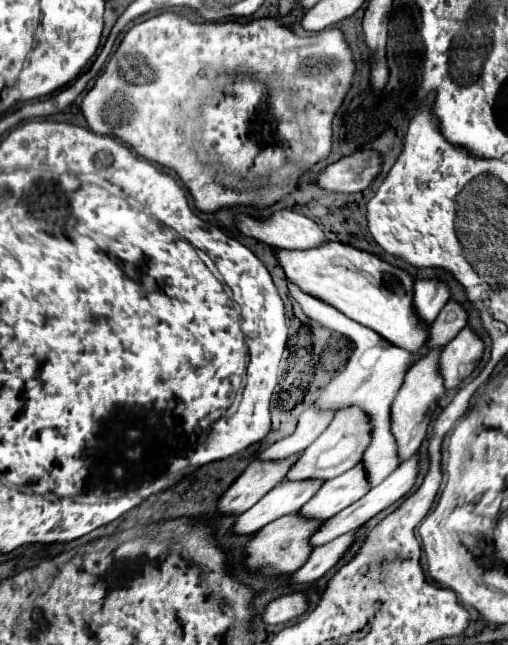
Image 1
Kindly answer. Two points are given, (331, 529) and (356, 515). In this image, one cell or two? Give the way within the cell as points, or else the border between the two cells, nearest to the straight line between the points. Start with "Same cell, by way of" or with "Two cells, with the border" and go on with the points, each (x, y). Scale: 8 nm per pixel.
Same cell, by way of (343, 523)

